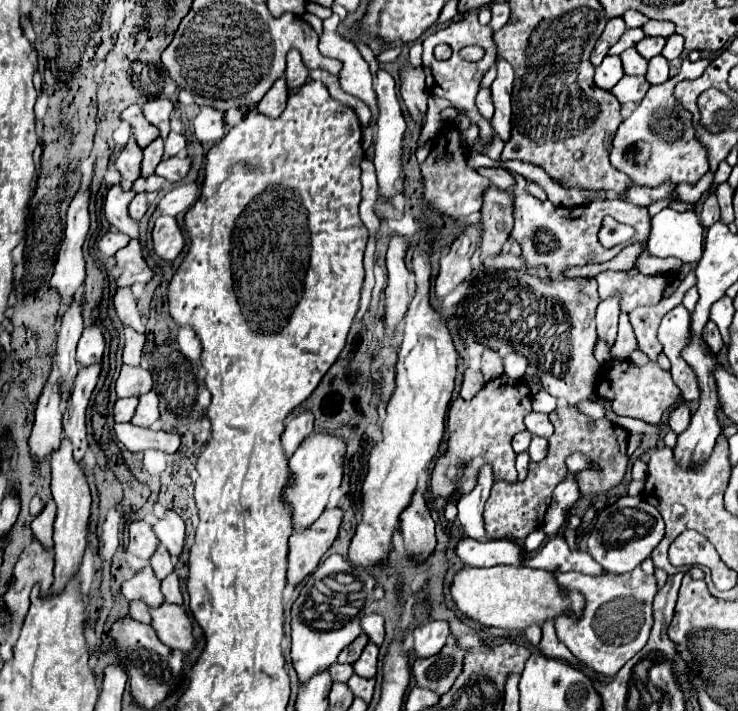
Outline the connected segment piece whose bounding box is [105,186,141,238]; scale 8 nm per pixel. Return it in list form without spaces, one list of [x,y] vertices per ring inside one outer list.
[[[113,186],[105,198],[105,216],[111,222],[111,226],[115,226],[119,232],[131,238],[139,238],[139,224],[127,212],[127,206],[133,200],[133,196],[133,192],[123,192],[121,186]]]

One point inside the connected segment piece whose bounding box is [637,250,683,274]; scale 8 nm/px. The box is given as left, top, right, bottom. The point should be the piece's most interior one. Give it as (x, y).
(647, 265)

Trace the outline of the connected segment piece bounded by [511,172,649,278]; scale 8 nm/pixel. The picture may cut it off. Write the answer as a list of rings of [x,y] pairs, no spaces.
[[[513,172],[517,178],[517,186],[511,190],[515,196],[515,226],[511,232],[511,238],[515,238],[521,244],[521,258],[525,262],[525,268],[547,268],[549,278],[565,278],[563,272],[569,266],[585,266],[585,264],[597,264],[597,262],[607,262],[615,258],[625,244],[619,244],[611,250],[603,248],[597,232],[603,224],[605,216],[613,216],[617,222],[629,224],[635,228],[635,234],[631,242],[643,242],[649,236],[649,214],[647,208],[635,208],[633,204],[627,204],[625,200],[593,200],[589,206],[577,206],[577,208],[561,208],[553,206],[549,200],[541,202],[535,200],[531,194],[527,194],[525,184],[527,180],[519,174]]]

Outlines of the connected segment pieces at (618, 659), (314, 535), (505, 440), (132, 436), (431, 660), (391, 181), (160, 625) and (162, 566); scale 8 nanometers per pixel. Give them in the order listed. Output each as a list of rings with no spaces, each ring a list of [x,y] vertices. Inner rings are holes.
[[[637,566],[627,574],[603,572],[599,576],[587,576],[581,572],[565,572],[557,574],[557,580],[563,590],[579,590],[587,598],[581,620],[571,620],[571,616],[559,616],[555,620],[557,638],[585,666],[603,676],[615,676],[647,644],[653,626],[653,598],[657,594],[655,576],[647,576]]]
[[[339,506],[327,508],[317,522],[301,532],[293,532],[289,538],[289,570],[287,582],[299,584],[317,566],[323,554],[331,548],[343,522],[343,510]]]
[[[499,376],[487,382],[473,400],[457,398],[449,410],[449,450],[437,462],[431,478],[431,492],[435,498],[447,500],[453,494],[455,486],[451,482],[459,482],[461,494],[471,490],[471,480],[475,480],[475,472],[483,464],[491,464],[495,468],[495,480],[517,482],[515,472],[515,452],[511,448],[511,438],[525,430],[523,416],[531,412],[531,394],[525,380],[511,380],[507,376]]]
[[[115,424],[115,434],[123,442],[123,446],[131,452],[143,452],[143,450],[155,448],[155,450],[173,454],[179,450],[179,444],[181,444],[179,434],[175,432],[141,428],[135,424]]]
[[[453,638],[443,646],[439,654],[417,658],[413,662],[413,678],[417,686],[431,688],[437,694],[445,694],[447,690],[451,690],[453,680],[461,674],[465,654],[467,650],[459,648],[457,640]]]
[[[377,70],[375,76],[375,94],[377,94],[377,106],[379,106],[379,116],[377,116],[377,140],[375,140],[375,170],[377,170],[377,182],[379,182],[379,196],[383,200],[393,200],[395,194],[399,194],[395,182],[403,178],[403,140],[405,140],[405,130],[407,122],[397,98],[395,90],[395,80],[389,72]]]
[[[165,602],[159,608],[151,608],[151,616],[151,626],[155,628],[163,644],[177,648],[181,652],[191,652],[197,646],[193,638],[193,618],[181,606]]]
[[[159,546],[159,550],[155,552],[155,556],[151,558],[151,566],[153,566],[153,572],[159,580],[163,580],[163,576],[169,576],[173,570],[175,570],[175,564],[171,560],[171,554]]]

